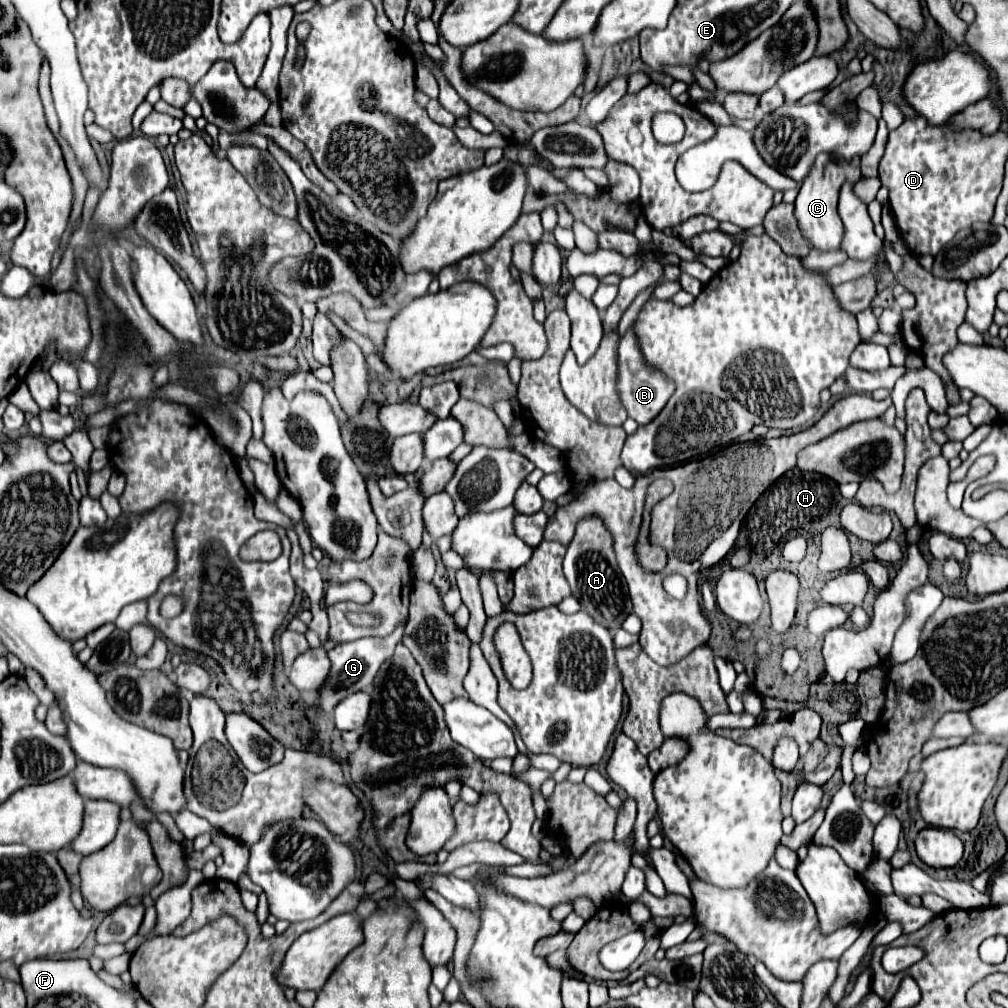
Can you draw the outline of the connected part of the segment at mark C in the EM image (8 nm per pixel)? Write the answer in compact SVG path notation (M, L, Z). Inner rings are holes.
M820 154L814 170L810 170L810 178L802 182L796 206L796 220L800 224L802 236L812 244L814 250L820 252L836 252L842 248L844 224L838 216L838 192L846 178L860 178L860 166L846 166L846 162L838 162L838 158L830 158L830 154Z

